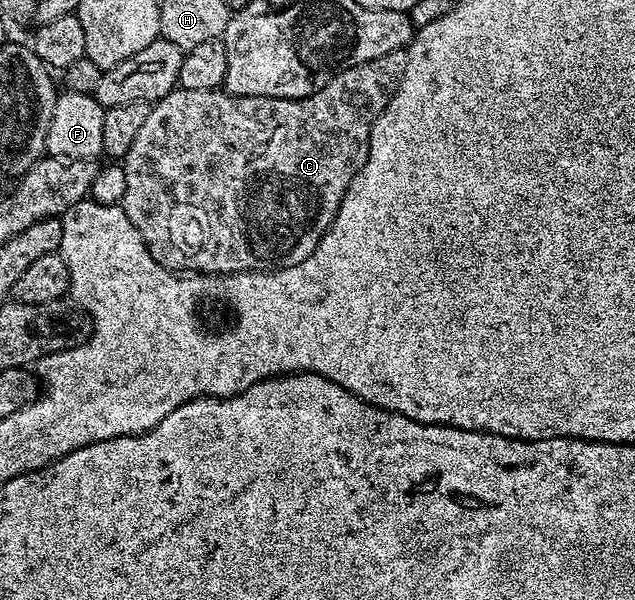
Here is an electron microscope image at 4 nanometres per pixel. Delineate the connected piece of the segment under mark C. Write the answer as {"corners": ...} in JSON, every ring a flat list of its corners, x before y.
{"corners":[[407,50,374,57,374,61,366,61,362,65,354,65,338,73,329,83,322,85,318,93,305,99,246,97,245,95,230,95,223,89,207,91,206,89,180,87,172,91,152,104,150,117,146,117,138,138,135,139,134,145,130,145,130,153,126,153,122,161,126,173,126,193,122,209,128,218,128,225,136,232,142,233,144,246,152,254,152,259,158,266,177,273,199,273,211,276,233,273,279,273,284,267,298,265,298,261,306,261,306,257,314,253,318,241,322,241,322,237,330,229,338,205,350,181,354,181,362,165,366,165,370,129,378,116,388,108,389,101,394,97,402,81,402,73,406,73,407,60]]}

